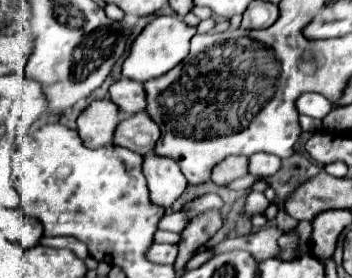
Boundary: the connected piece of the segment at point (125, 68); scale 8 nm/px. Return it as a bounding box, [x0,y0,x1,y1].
[122,16,196,82]

